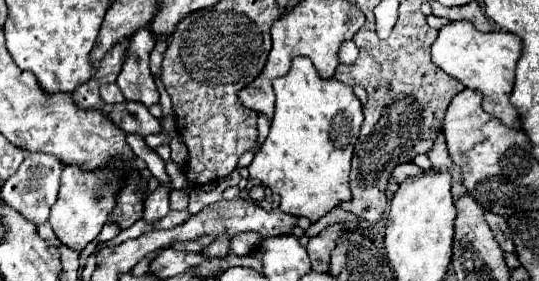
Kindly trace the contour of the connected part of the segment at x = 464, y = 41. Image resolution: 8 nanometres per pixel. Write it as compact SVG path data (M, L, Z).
M452 22L440 28L438 38L432 46L432 62L438 64L448 76L456 78L470 90L484 94L484 110L498 118L502 124L520 130L522 122L518 110L510 104L510 94L514 88L516 62L522 56L522 42L510 32L478 32L468 22Z

